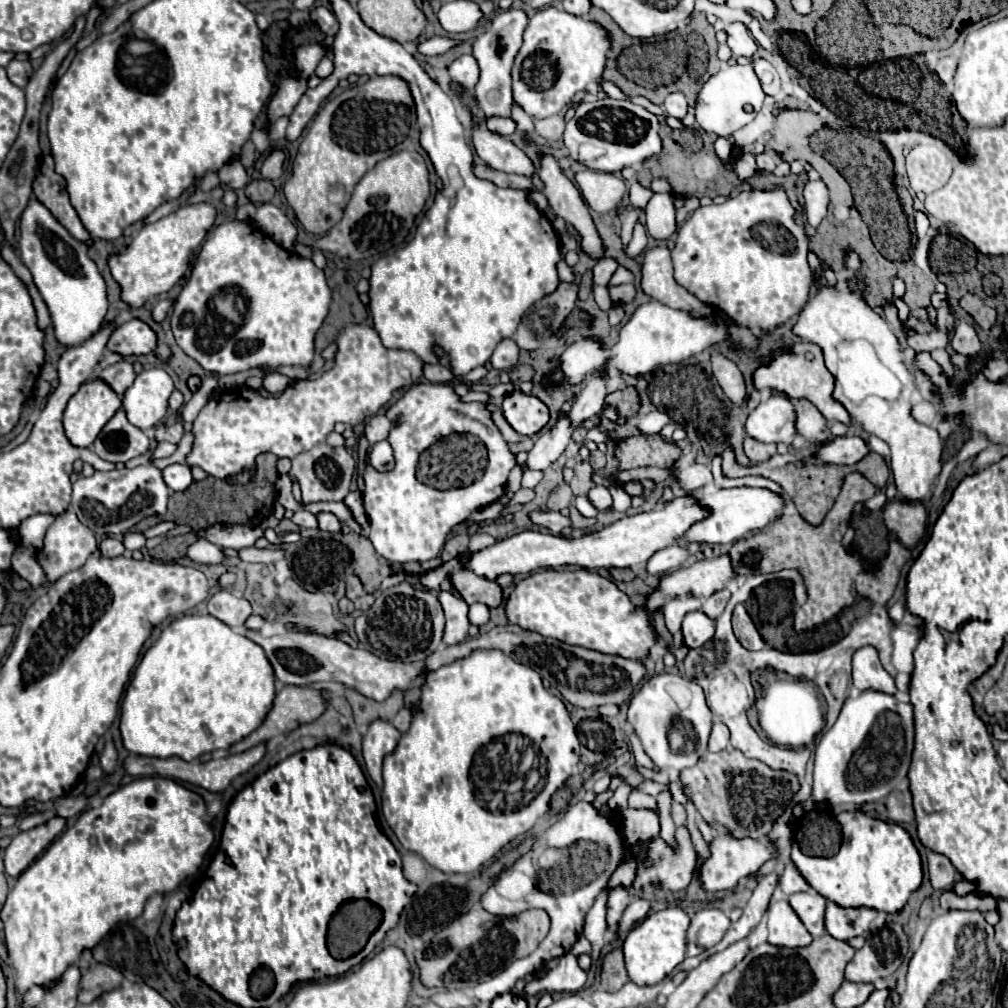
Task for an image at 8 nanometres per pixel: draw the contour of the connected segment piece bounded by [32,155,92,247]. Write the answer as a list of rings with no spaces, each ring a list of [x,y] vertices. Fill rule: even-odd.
[[[46,155],[42,159],[40,171],[32,183],[34,195],[52,211],[52,215],[84,245],[92,245],[92,237],[90,233],[84,229],[76,209],[70,205],[68,193],[66,193],[66,185],[62,175],[54,173],[54,161],[50,155]]]

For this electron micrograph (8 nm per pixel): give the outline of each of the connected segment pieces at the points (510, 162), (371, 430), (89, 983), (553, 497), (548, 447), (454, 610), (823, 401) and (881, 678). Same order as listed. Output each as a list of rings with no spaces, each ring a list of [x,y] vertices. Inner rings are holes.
[[[474,127],[472,137],[474,137],[476,153],[492,169],[516,173],[516,175],[526,175],[526,177],[532,177],[536,173],[536,167],[526,157],[526,153],[522,149],[518,149],[506,137],[494,135],[492,131],[480,131],[478,127]]]
[[[378,413],[378,415],[374,415],[374,417],[368,419],[366,429],[364,429],[364,435],[370,441],[370,445],[374,445],[378,441],[384,441],[388,437],[390,429],[392,429],[392,423],[386,419],[384,413]]]
[[[92,965],[84,975],[82,975],[82,981],[80,981],[80,993],[78,993],[78,1001],[80,1003],[92,1003],[98,995],[110,991],[110,989],[116,989],[120,987],[122,983],[122,973],[108,967],[108,965]]]
[[[560,483],[552,493],[550,493],[550,497],[548,497],[548,509],[550,511],[560,511],[560,509],[564,509],[564,507],[570,507],[572,505],[572,491],[570,491],[570,487],[566,485],[566,483]]]
[[[560,413],[556,425],[550,431],[542,433],[536,439],[534,447],[530,449],[528,461],[526,461],[528,469],[546,469],[546,467],[550,467],[564,453],[570,437],[572,437],[572,419],[570,419],[570,415]]]
[[[440,591],[436,593],[442,607],[444,607],[444,615],[446,615],[446,629],[444,629],[444,637],[442,641],[446,645],[458,645],[468,637],[468,605],[466,601],[456,595],[454,591]]]
[[[796,343],[792,353],[780,353],[778,357],[772,359],[772,363],[768,367],[760,367],[754,373],[754,385],[756,389],[778,389],[782,393],[786,393],[788,397],[804,397],[810,403],[816,405],[816,409],[828,419],[828,421],[840,421],[844,425],[850,425],[850,413],[844,409],[842,403],[838,403],[832,397],[834,391],[834,375],[826,369],[824,365],[824,357],[822,357],[822,349],[814,343],[810,343],[810,357],[808,357],[808,345]]]
[[[872,645],[856,649],[852,657],[852,683],[860,691],[876,689],[876,691],[886,691],[890,695],[896,693],[894,677],[882,667],[878,649]]]

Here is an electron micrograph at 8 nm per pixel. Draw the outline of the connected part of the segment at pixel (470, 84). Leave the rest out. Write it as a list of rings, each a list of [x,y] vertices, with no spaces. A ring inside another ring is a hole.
[[[460,55],[458,59],[454,59],[452,65],[448,67],[448,73],[450,73],[452,81],[462,85],[468,93],[478,83],[478,63],[472,55]]]

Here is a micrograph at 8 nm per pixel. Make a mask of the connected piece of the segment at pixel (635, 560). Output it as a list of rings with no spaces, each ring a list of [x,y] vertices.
[[[682,495],[672,501],[666,501],[662,509],[638,513],[632,517],[624,517],[602,531],[584,535],[580,539],[566,539],[562,535],[544,535],[538,531],[522,531],[508,539],[502,539],[486,549],[470,553],[464,559],[464,567],[472,573],[494,581],[498,575],[528,575],[538,567],[562,567],[562,565],[578,565],[584,569],[600,569],[600,567],[634,567],[646,563],[656,551],[672,545],[680,539],[694,523],[706,519],[710,511],[694,497]]]

